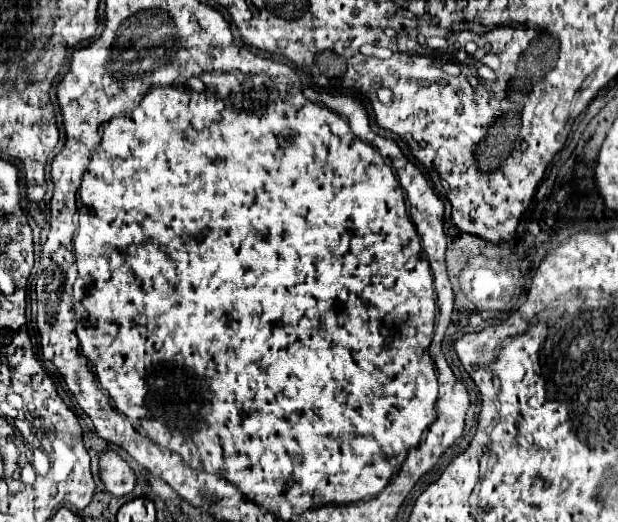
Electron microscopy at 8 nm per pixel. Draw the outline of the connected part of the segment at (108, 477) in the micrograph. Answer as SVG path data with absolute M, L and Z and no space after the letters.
M107 451L107 453L101 455L101 459L99 459L99 477L105 483L105 489L113 497L125 497L137 485L135 471L129 467L127 461L123 461L113 451Z

